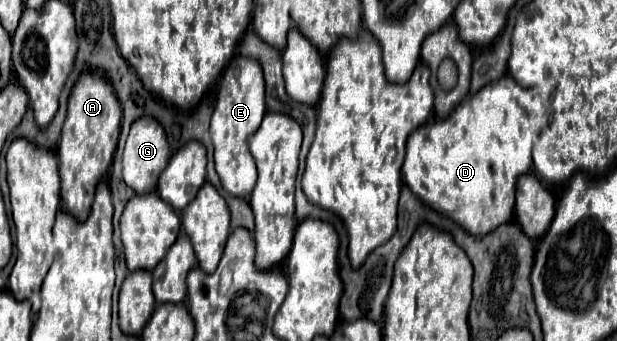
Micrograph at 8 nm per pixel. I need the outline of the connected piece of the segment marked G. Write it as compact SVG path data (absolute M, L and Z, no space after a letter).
M148 115L136 119L130 127L130 135L126 139L124 159L122 159L122 173L124 173L126 185L132 187L136 193L154 191L158 185L158 177L166 167L168 159L170 159L170 145L168 145L164 127L154 117L148 117Z

